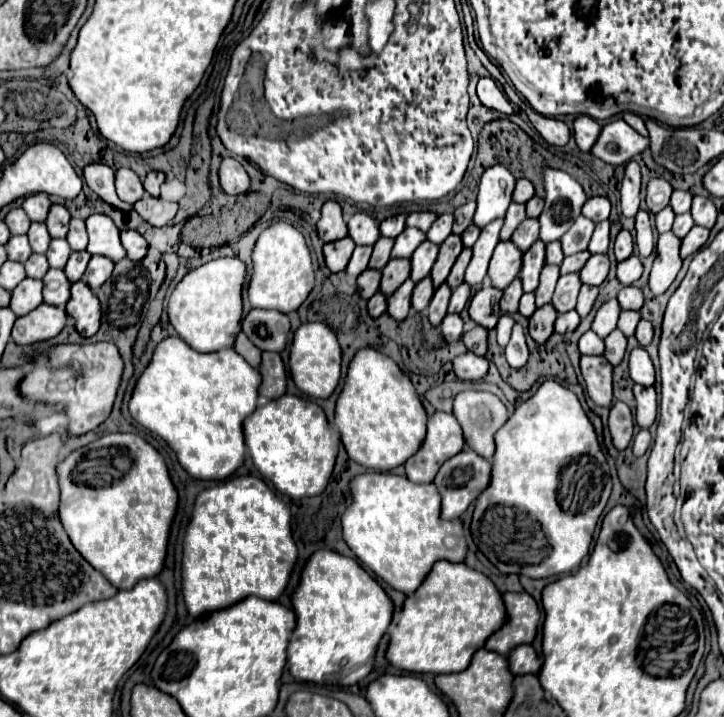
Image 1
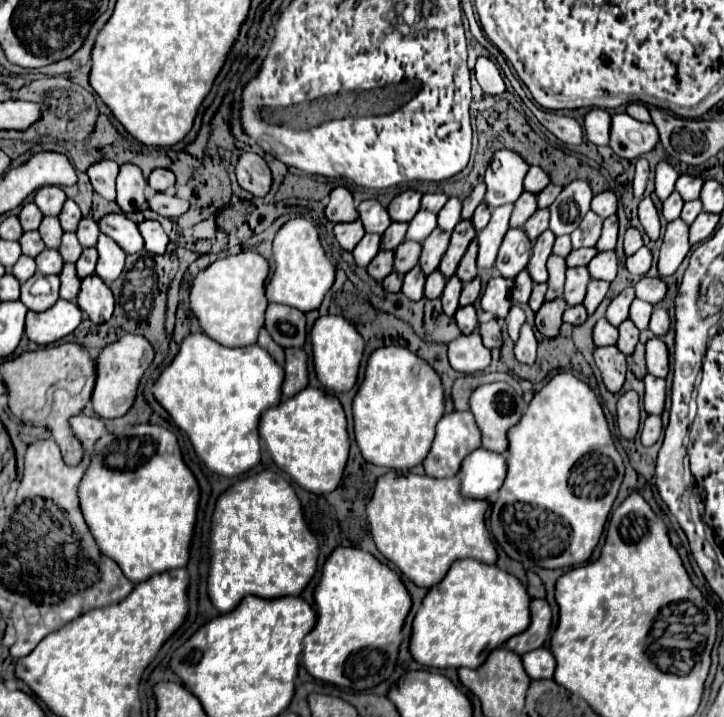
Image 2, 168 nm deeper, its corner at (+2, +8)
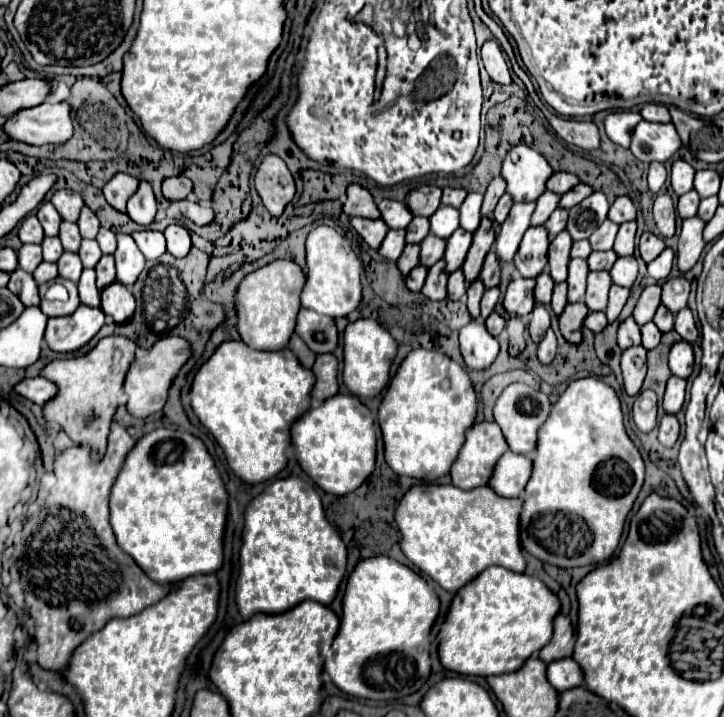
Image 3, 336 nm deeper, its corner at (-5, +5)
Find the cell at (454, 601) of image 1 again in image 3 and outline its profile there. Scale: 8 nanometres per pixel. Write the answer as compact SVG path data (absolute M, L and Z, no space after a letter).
M488 567L472 583L468 583L468 587L462 587L454 597L448 617L438 635L440 663L450 671L478 677L518 671L532 653L540 651L540 647L548 643L548 639L552 637L552 619L558 613L560 599L540 579L508 571L504 567Z

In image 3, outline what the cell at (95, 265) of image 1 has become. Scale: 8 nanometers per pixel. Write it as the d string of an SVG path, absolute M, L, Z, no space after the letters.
M118 233L118 249L114 253L114 259L116 259L116 279L126 287L136 283L146 265L146 259L138 249L138 245L134 243L132 235Z

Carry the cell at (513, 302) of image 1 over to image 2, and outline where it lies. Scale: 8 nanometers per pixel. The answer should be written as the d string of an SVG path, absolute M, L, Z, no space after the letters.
M525 270L519 272L517 278L515 278L513 292L511 292L511 300L517 302L517 304L527 304L529 294L531 294L531 288L533 288L533 280L529 278L529 274Z

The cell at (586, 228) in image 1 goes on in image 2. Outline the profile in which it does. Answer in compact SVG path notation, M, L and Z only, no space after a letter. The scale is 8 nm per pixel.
M587 212L585 218L581 220L579 228L571 232L571 244L573 248L583 248L583 246L595 246L601 234L601 224L603 218L599 218L595 212Z

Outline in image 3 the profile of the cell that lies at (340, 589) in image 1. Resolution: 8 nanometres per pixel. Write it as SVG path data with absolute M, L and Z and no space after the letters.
M390 557L364 559L348 579L342 607L344 615L340 631L324 655L324 671L332 677L336 687L352 697L374 701L394 701L416 693L432 673L432 661L424 643L430 639L430 631L440 613L436 591L416 571Z

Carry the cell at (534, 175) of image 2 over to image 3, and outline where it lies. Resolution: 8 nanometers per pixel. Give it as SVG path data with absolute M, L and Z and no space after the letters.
M554 173L550 179L548 179L548 191L554 191L558 195L564 195L568 193L572 187L576 187L580 183L580 179L572 173Z

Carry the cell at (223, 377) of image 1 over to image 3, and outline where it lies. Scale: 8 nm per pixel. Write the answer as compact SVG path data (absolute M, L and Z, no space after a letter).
M224 341L208 363L200 367L190 391L190 403L202 425L210 429L218 445L224 449L232 471L246 483L254 485L276 477L288 465L286 449L292 447L290 427L310 409L312 383L316 383L312 369L302 367L290 349L256 351L242 341Z

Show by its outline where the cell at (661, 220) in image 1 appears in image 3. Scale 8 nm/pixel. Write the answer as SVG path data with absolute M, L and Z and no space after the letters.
M692 189L692 191L684 193L684 195L678 199L678 215L680 215L682 219L694 217L696 211L698 211L698 205L700 205L700 195Z

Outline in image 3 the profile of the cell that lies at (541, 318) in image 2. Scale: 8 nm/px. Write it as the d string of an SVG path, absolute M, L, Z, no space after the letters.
M568 303L564 313L560 315L560 331L570 343L580 343L582 341L582 325L588 315L588 307L584 303Z

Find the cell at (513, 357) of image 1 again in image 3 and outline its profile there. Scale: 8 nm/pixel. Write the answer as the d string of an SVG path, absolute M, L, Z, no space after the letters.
M550 329L546 333L546 337L540 341L538 345L538 359L542 363L552 363L554 357L556 357L556 351L558 351L558 341L556 341L556 333Z

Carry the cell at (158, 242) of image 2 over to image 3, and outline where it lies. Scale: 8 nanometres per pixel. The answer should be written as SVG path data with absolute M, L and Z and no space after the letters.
M170 225L166 231L166 243L168 243L168 253L172 253L174 257L186 257L188 251L192 249L192 239L190 239L190 231L182 225Z

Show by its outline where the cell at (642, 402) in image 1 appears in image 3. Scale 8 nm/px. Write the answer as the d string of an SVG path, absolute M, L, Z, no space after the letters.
M670 377L666 385L666 395L664 395L666 413L678 413L684 405L684 397L686 397L686 379Z

